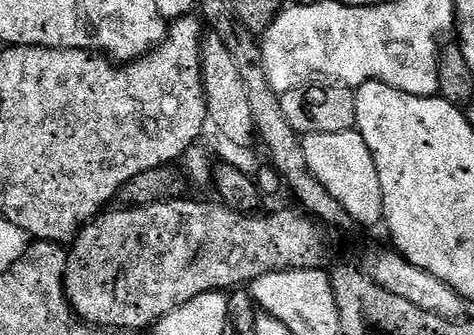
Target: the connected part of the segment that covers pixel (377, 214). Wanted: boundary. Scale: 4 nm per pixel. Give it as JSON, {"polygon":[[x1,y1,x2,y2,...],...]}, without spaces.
{"polygon":[[309,132,303,137,306,166,310,166,310,174,318,178,326,190,338,201,342,210,350,214,353,225,361,224,364,228,378,225,384,218,384,199,382,186,378,182,378,166,374,166,374,158,359,132,339,132,338,134,318,134]]}

